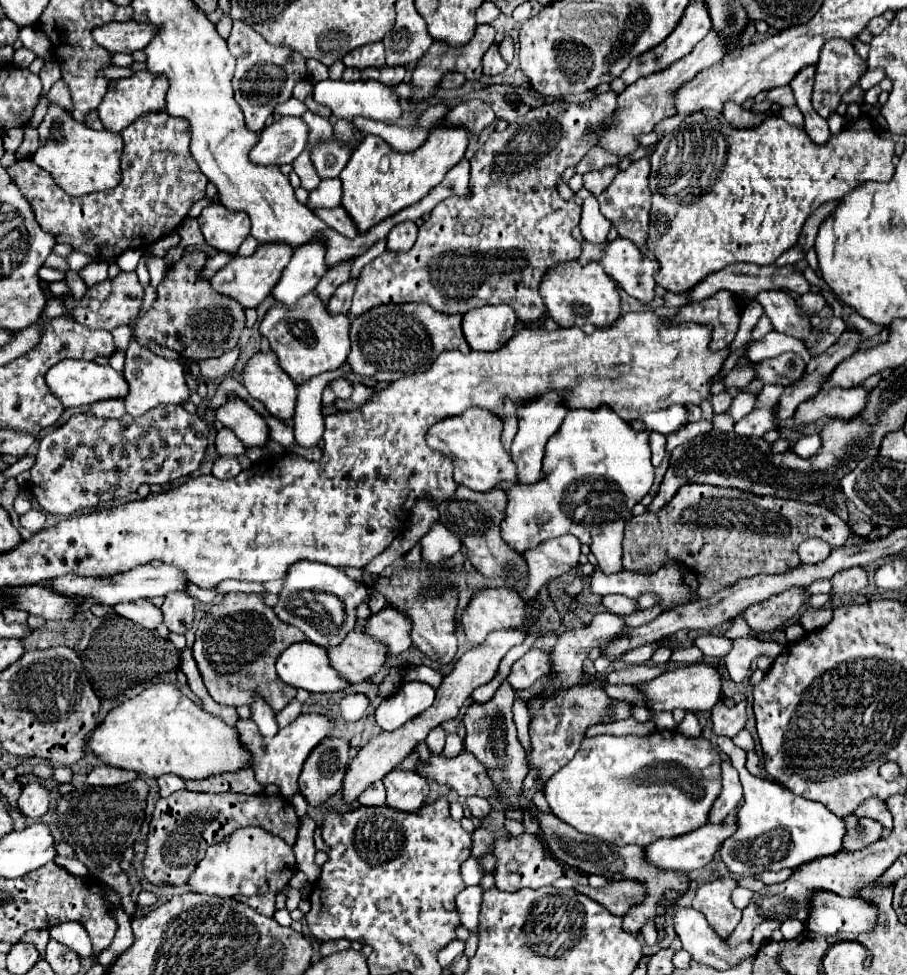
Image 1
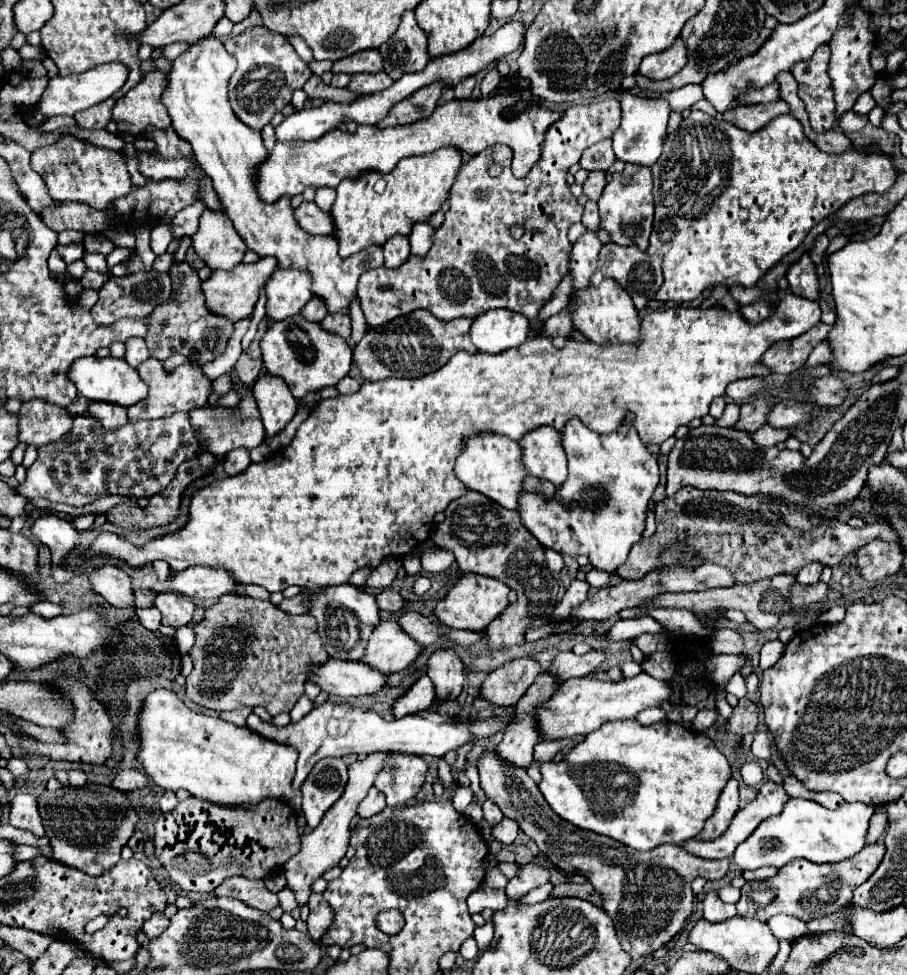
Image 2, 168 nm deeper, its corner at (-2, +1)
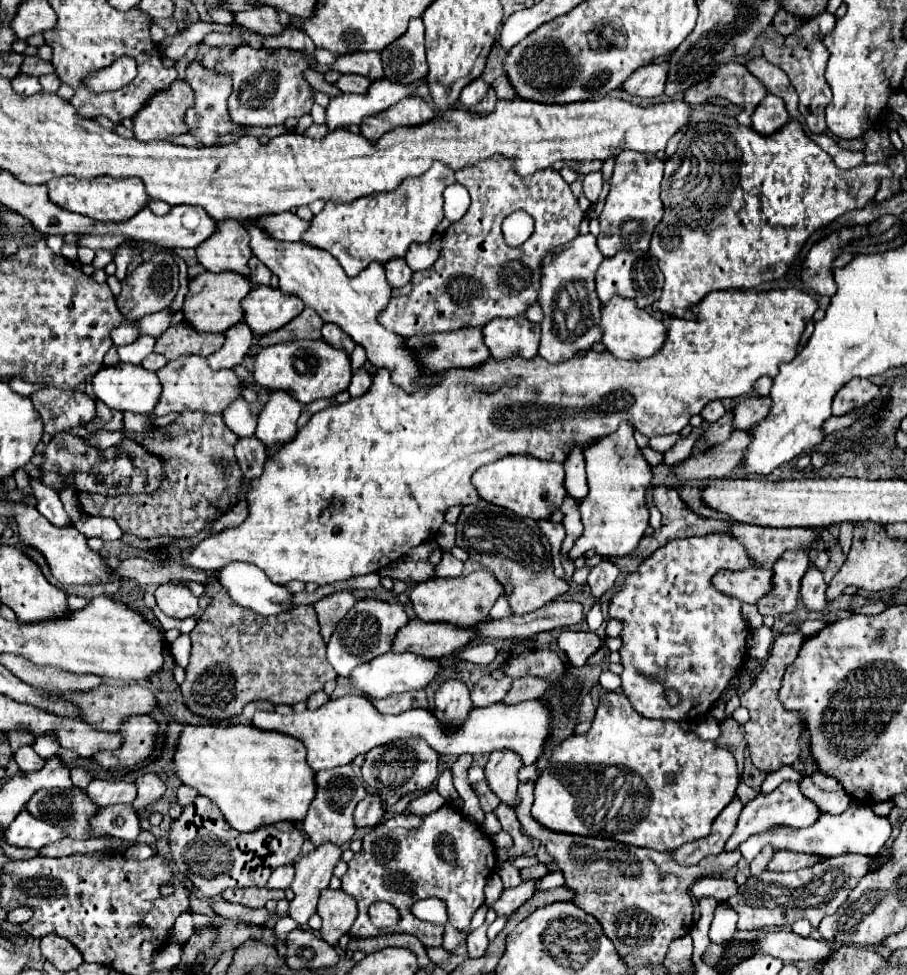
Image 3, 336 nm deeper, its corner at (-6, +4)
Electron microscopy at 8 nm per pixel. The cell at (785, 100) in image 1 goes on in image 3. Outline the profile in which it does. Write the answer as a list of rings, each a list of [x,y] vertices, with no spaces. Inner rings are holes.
[[[738,61],[726,63],[724,67],[720,67],[720,69],[716,71],[716,75],[714,75],[708,83],[700,83],[700,85],[696,85],[696,87],[692,87],[692,89],[686,91],[684,101],[686,101],[691,110],[691,122],[669,139],[664,151],[666,159],[669,159],[676,152],[682,135],[684,135],[690,127],[694,126],[701,120],[714,121],[713,115],[705,112],[700,107],[700,103],[704,103],[704,101],[714,101],[716,97],[722,97],[722,99],[726,99],[726,101],[730,101],[730,103],[734,103],[734,105],[740,107],[740,113],[738,113],[738,117],[736,117],[738,123],[744,126],[751,126],[752,113],[754,112],[754,109],[756,109],[756,105],[759,105],[760,101],[762,101],[766,95],[768,95],[766,87],[764,87],[764,85],[760,83],[760,79],[756,79],[756,77],[754,77],[754,75],[742,65],[742,63],[738,63]]]

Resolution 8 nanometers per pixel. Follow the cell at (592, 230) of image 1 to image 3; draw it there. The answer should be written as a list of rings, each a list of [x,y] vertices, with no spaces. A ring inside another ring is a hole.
[[[578,235],[568,245],[558,247],[548,253],[542,263],[542,287],[540,287],[540,305],[544,309],[542,321],[542,339],[540,355],[558,363],[560,359],[570,359],[576,351],[588,351],[596,341],[600,341],[600,299],[594,289],[594,275],[604,255],[596,245],[594,235]]]

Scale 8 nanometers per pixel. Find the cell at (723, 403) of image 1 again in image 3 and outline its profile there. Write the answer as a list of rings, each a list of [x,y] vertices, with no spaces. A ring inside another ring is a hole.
[[[712,401],[712,403],[708,403],[708,407],[704,407],[704,411],[702,411],[700,415],[702,415],[706,421],[714,423],[714,421],[718,421],[724,413],[726,413],[726,409],[724,409],[722,401]]]

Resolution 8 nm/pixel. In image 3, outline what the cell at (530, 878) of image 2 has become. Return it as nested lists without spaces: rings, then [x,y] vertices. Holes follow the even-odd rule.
[[[528,879],[528,881],[522,881],[518,887],[504,891],[500,895],[500,899],[494,903],[496,913],[498,915],[512,915],[522,903],[526,903],[536,893],[538,883],[540,883],[538,879]]]

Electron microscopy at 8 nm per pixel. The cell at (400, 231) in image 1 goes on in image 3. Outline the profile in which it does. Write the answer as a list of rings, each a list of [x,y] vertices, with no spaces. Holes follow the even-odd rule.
[[[394,257],[384,267],[386,267],[386,279],[392,287],[404,287],[412,277],[412,269],[408,267],[404,257]]]

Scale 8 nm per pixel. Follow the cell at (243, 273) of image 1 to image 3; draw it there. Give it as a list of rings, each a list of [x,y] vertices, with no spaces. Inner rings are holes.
[[[204,271],[202,275],[194,277],[190,281],[190,289],[184,299],[184,319],[192,323],[192,327],[202,329],[202,331],[212,331],[212,333],[224,333],[232,325],[240,323],[244,319],[244,309],[242,309],[242,299],[252,291],[252,283],[246,275],[234,273],[234,271],[222,271],[222,273],[208,273]]]

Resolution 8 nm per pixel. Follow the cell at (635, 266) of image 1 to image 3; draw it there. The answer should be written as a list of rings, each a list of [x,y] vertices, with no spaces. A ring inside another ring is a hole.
[[[620,251],[614,257],[606,257],[596,273],[596,291],[602,303],[608,303],[612,295],[636,299],[638,307],[644,309],[652,305],[662,293],[664,277],[658,269],[658,259],[648,251]]]

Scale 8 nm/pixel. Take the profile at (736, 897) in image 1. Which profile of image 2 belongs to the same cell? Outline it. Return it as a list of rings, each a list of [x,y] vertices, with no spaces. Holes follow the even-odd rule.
[[[724,886],[718,890],[718,898],[722,898],[724,902],[730,902],[730,904],[736,904],[740,898],[740,890],[734,886]]]

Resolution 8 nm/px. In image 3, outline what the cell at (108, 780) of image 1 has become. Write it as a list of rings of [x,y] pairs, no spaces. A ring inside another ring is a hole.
[[[144,773],[144,775],[136,777],[134,785],[137,787],[137,797],[132,803],[135,810],[150,807],[166,791],[164,781],[156,773]]]

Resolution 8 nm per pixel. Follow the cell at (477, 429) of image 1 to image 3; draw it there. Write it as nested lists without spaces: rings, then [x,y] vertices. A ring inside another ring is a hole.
[[[528,453],[520,455],[504,455],[502,459],[482,465],[474,475],[472,475],[472,485],[476,487],[478,495],[494,505],[506,507],[514,511],[520,517],[530,517],[530,519],[550,519],[552,511],[560,507],[560,499],[566,495],[564,487],[564,465],[538,459]]]

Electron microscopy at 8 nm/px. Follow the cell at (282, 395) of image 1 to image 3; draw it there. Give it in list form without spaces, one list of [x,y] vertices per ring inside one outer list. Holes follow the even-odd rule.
[[[282,389],[270,391],[268,403],[258,417],[256,437],[264,445],[288,443],[296,435],[296,421],[302,413],[302,403],[296,403],[292,395]]]

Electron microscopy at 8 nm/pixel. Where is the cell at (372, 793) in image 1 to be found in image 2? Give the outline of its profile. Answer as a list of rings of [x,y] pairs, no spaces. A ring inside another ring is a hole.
[[[372,786],[372,788],[368,790],[368,794],[366,794],[366,798],[364,798],[364,800],[360,802],[360,806],[358,806],[358,816],[360,816],[360,818],[372,818],[372,816],[376,816],[378,812],[382,812],[384,806],[386,806],[384,794]]]

